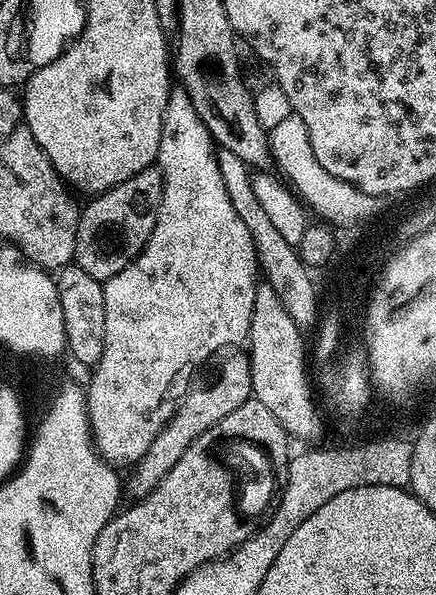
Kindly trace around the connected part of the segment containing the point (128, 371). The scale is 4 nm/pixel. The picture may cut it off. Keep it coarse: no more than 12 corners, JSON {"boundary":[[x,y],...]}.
{"boundary":[[170,89],[153,234],[103,283],[87,385],[132,467],[173,381],[244,343],[259,265],[218,147]]}

